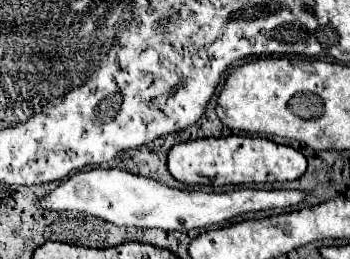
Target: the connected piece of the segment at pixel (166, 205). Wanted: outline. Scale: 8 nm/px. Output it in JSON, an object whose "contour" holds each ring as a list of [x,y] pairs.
{"contour":[[[93,168],[89,172],[77,172],[69,180],[61,182],[49,196],[41,200],[49,210],[75,210],[93,214],[117,226],[135,228],[161,228],[161,230],[193,230],[221,224],[241,214],[261,212],[269,208],[287,208],[303,202],[303,190],[253,190],[237,188],[229,192],[187,192],[163,186],[151,178],[135,176],[119,168]]]}

